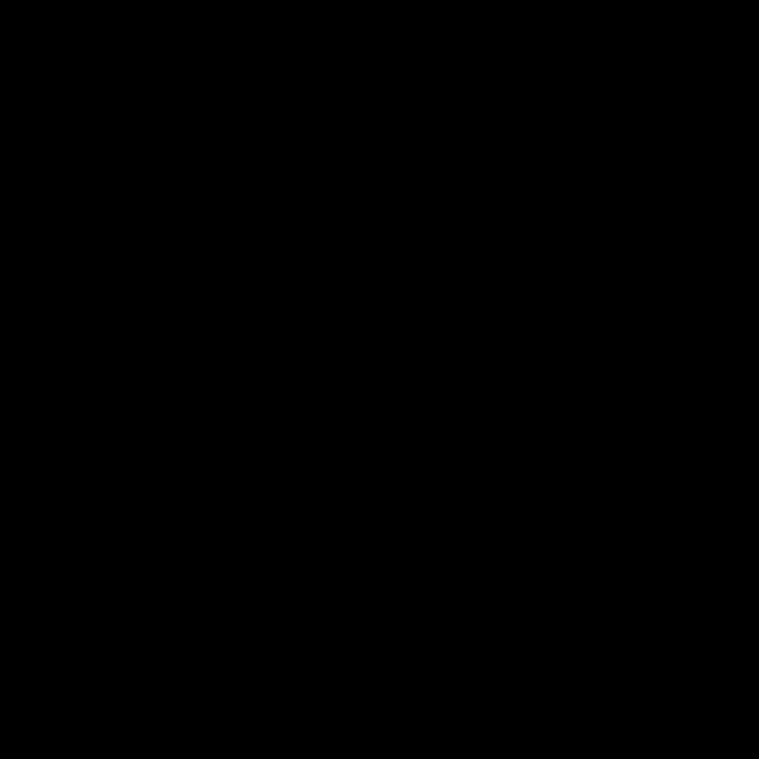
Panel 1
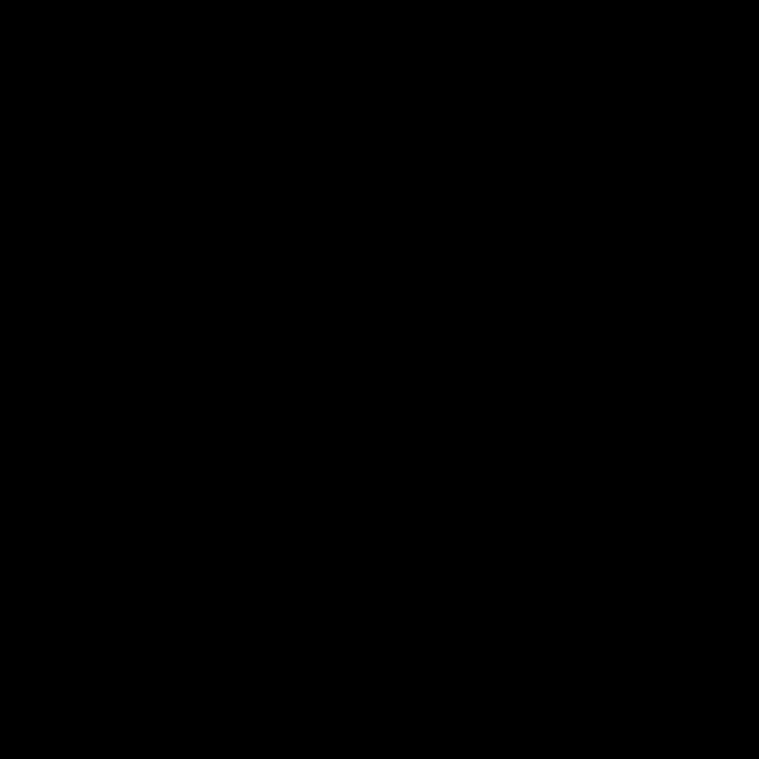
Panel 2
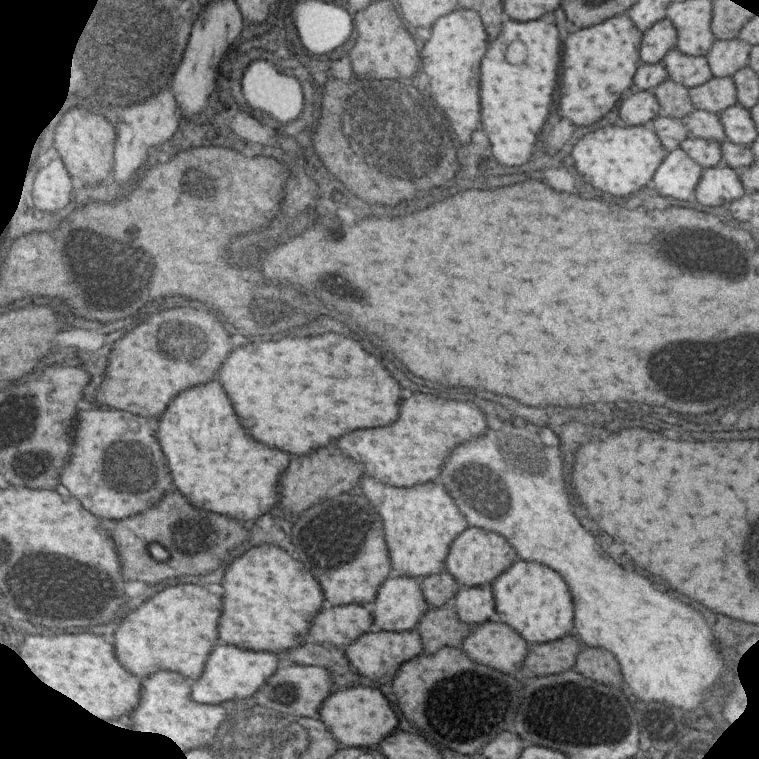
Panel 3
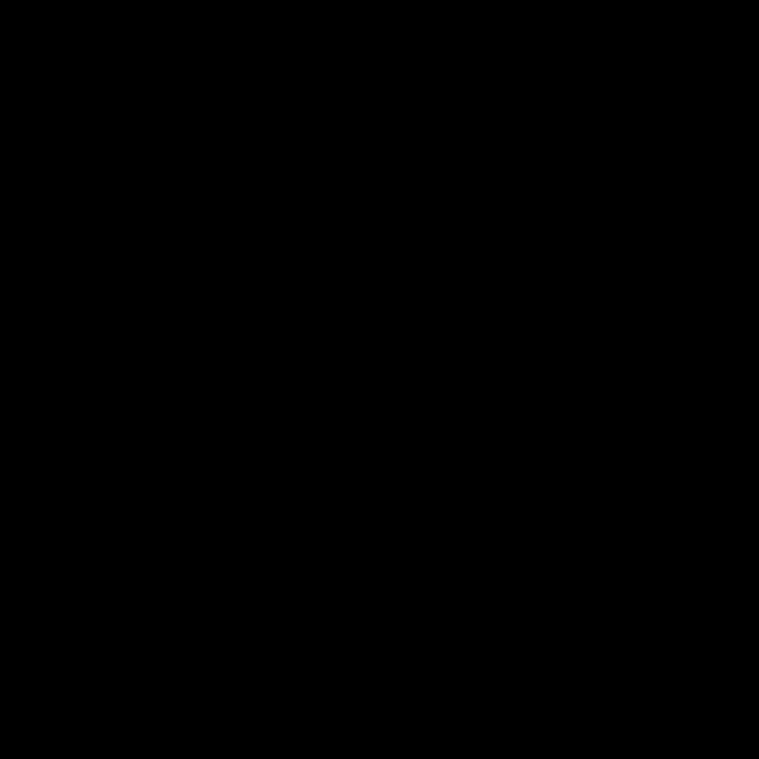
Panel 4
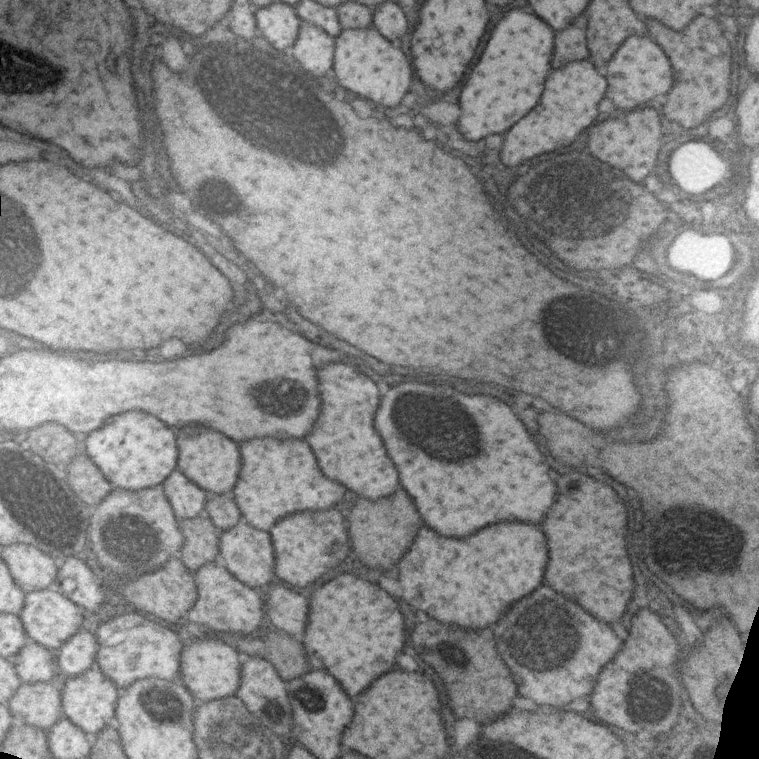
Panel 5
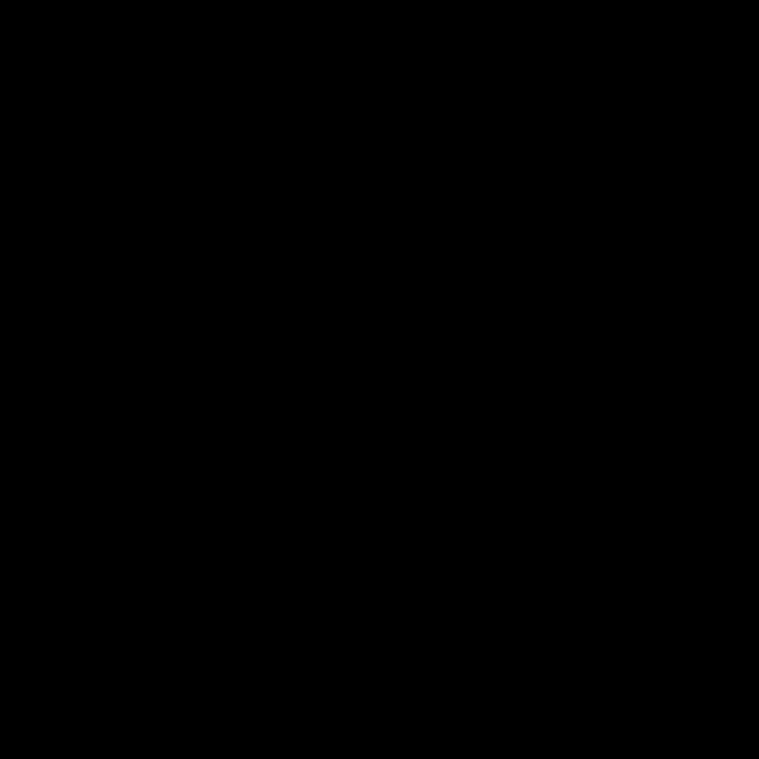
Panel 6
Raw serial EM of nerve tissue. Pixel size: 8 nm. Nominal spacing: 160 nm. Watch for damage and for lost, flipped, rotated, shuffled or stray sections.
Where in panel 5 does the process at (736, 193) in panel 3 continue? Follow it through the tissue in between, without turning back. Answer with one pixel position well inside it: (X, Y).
(279, 22)

